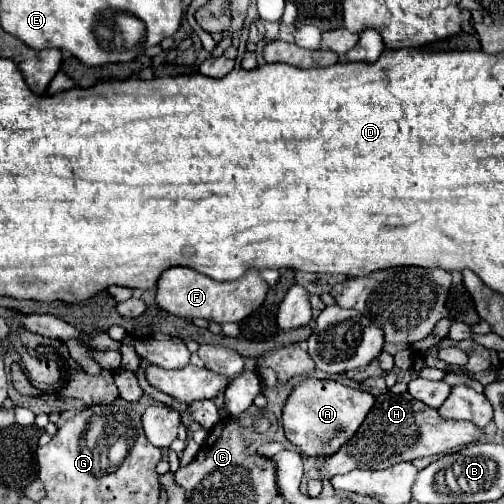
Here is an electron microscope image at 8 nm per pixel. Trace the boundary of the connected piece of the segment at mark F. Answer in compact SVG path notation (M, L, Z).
M173 266L167 268L159 282L157 282L157 304L159 308L175 314L175 316L183 316L183 318L205 318L205 320L213 320L213 322L241 322L243 318L247 318L251 312L255 312L265 296L269 292L269 284L259 276L257 268L247 270L245 276L231 280L231 282L217 282L209 276L203 276L199 272L195 272L193 268L183 268L183 266Z

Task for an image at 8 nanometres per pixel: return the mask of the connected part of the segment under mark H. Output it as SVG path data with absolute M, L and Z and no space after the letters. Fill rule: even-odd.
M391 390L377 396L375 406L367 414L365 422L357 430L357 434L331 458L325 460L323 478L331 478L335 474L351 472L353 468L363 470L385 470L399 462L413 462L423 456L437 456L453 452L455 446L467 446L485 438L485 432L471 422L463 420L445 420L435 408L425 406L409 392L393 394Z

